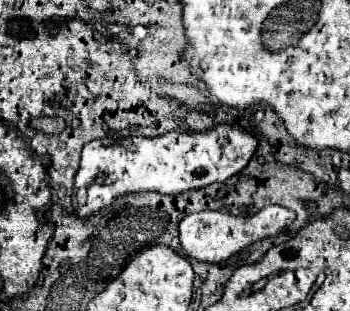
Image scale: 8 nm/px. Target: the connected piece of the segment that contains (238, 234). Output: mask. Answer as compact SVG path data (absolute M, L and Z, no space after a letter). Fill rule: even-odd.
M268 206L261 210L261 213L267 213L269 217L259 217L259 213L255 215L229 215L229 213L221 213L221 211L201 211L201 213L191 213L187 217L181 219L179 223L179 241L183 251L187 253L187 257L197 259L201 263L223 263L229 257L233 257L235 253L239 253L241 249L245 249L251 243L263 241L267 237L275 237L277 233L281 233L285 227L289 227L295 221L295 213L280 206ZM275 210L275 217L271 217L270 212Z

